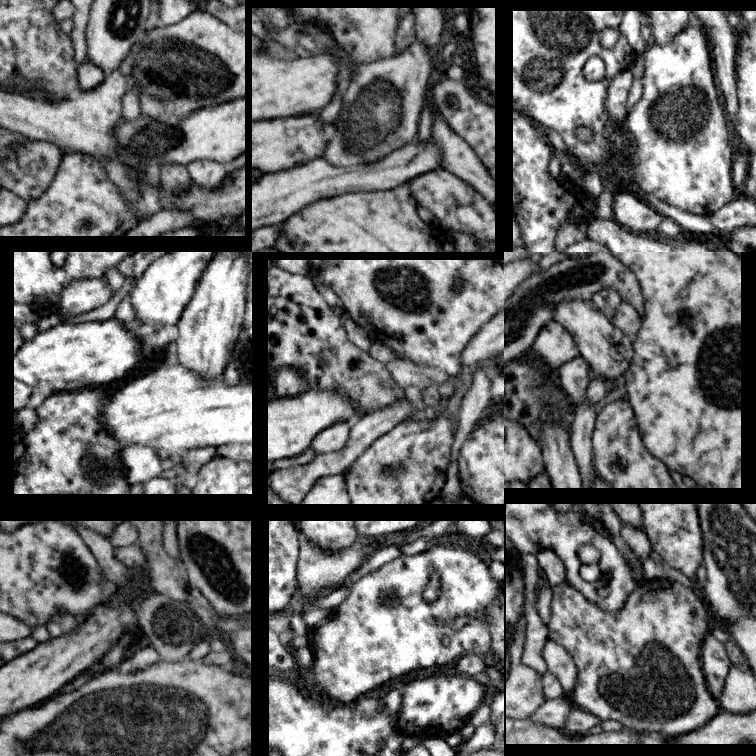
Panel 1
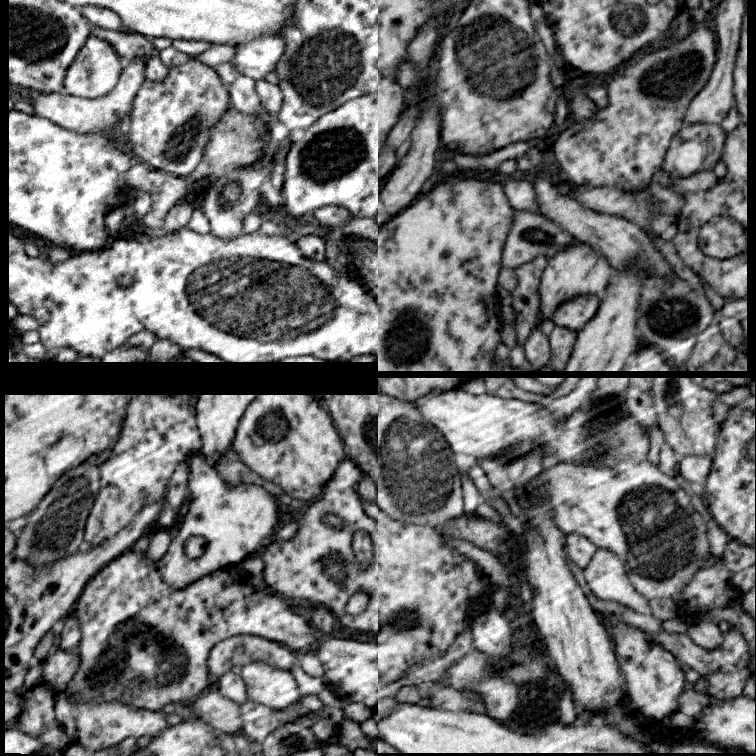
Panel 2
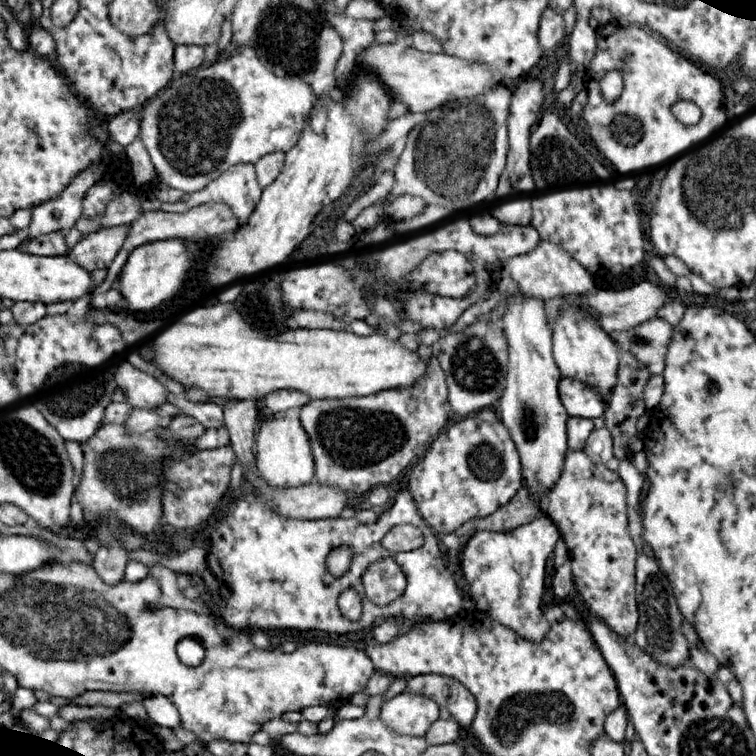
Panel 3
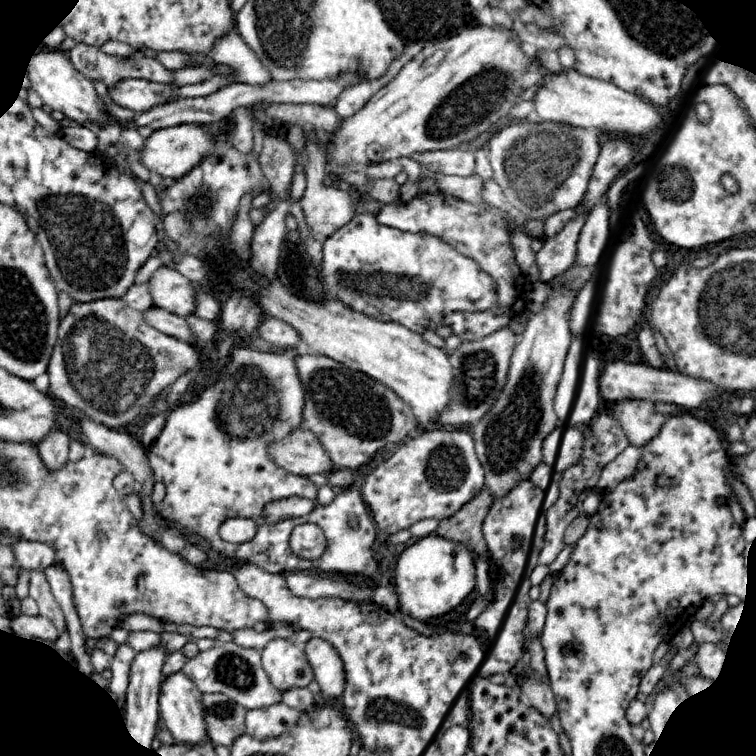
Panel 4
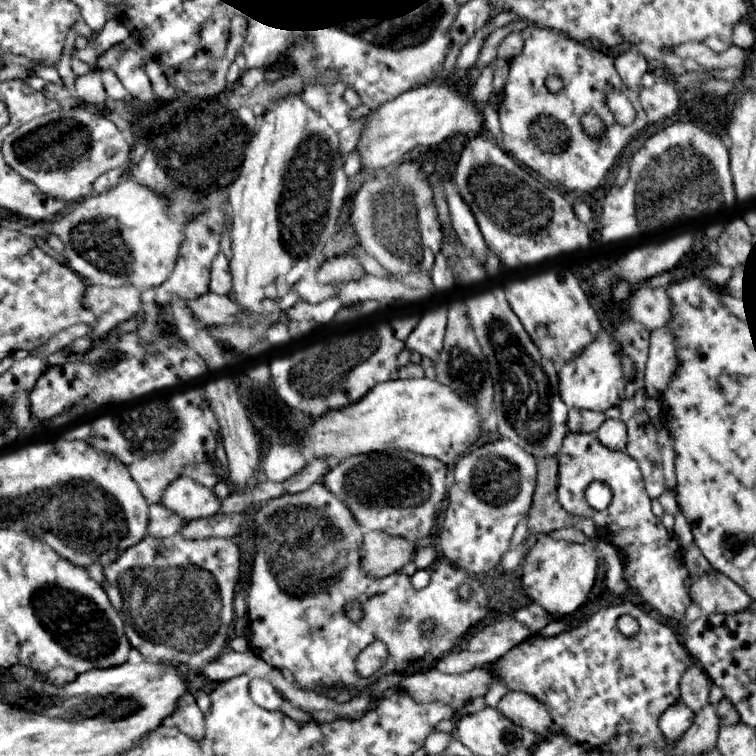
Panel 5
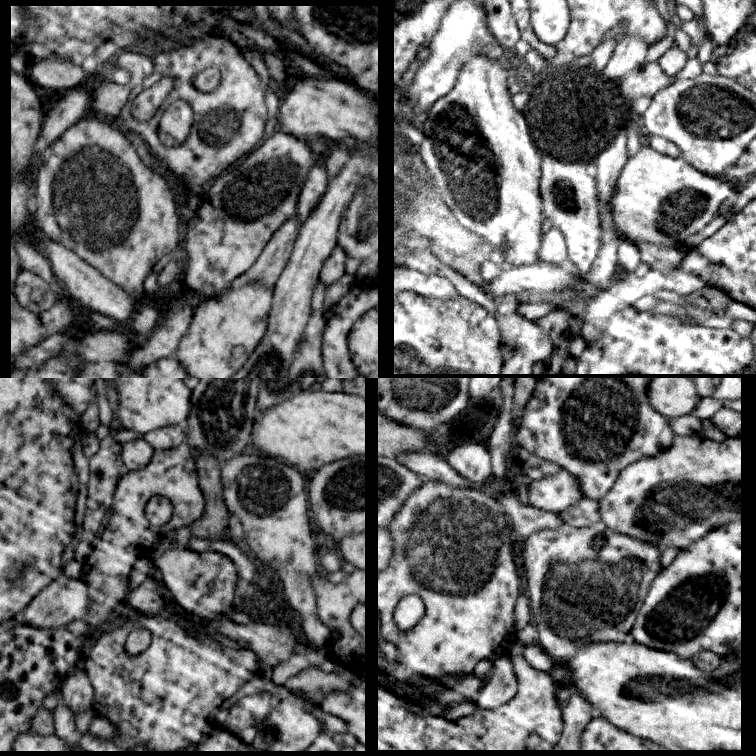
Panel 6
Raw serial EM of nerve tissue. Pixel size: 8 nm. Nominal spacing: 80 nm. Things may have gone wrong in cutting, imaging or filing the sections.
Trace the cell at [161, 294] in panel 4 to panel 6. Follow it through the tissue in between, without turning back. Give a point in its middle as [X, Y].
[554, 494]

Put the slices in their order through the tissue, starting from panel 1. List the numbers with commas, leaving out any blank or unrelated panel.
1, 2, 3, 4, 5, 6

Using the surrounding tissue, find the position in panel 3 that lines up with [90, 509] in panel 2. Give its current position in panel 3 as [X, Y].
[636, 608]

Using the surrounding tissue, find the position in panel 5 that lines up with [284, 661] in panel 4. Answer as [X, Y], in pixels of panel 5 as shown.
[491, 739]

